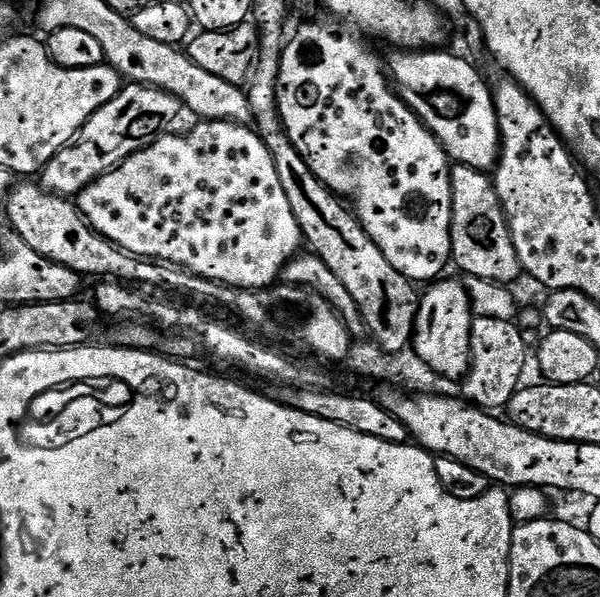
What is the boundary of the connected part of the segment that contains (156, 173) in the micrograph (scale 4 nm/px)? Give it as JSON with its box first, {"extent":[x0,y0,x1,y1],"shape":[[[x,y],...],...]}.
{"extent":[77,120,304,289],"shape":[[[199,120],[197,124],[195,129],[188,130],[183,137],[170,137],[171,135],[159,137],[154,144],[133,154],[114,169],[108,170],[77,195],[77,207],[95,233],[99,233],[101,237],[108,239],[116,248],[122,249],[126,253],[145,257],[148,261],[167,261],[173,265],[179,265],[198,277],[227,285],[233,289],[268,289],[281,278],[286,264],[292,258],[299,256],[301,249],[298,248],[303,248],[304,245],[300,223],[296,223],[296,215],[292,215],[288,195],[284,195],[284,187],[280,187],[280,175],[276,175],[276,163],[272,163],[272,155],[268,151],[268,147],[249,124],[237,121],[204,120]]]}

